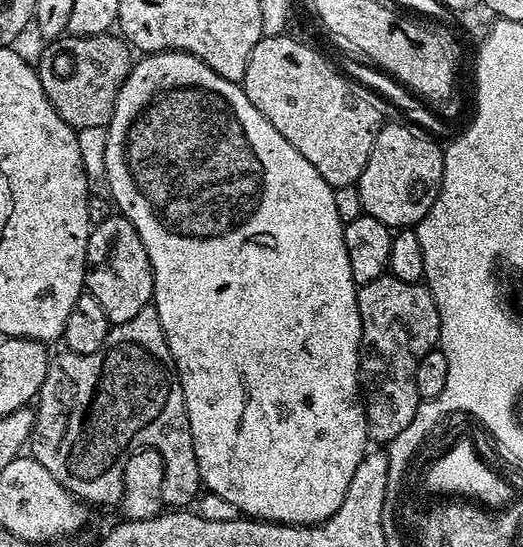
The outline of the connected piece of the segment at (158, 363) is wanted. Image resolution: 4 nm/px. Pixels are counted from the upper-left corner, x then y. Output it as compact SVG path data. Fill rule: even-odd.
M153 304L144 307L136 319L128 319L128 323L120 323L111 328L108 339L104 339L104 347L100 351L92 351L92 355L80 355L69 351L62 351L59 357L55 356L48 367L48 375L44 375L44 383L40 387L36 398L36 412L34 415L34 430L30 432L28 442L29 456L36 458L40 467L48 470L48 475L52 479L59 481L62 486L73 493L75 497L83 502L91 501L94 505L114 505L117 506L122 499L124 491L124 467L128 459L139 449L155 449L162 456L162 466L164 467L164 479L162 480L162 503L166 507L190 507L195 504L200 493L202 476L196 463L196 451L192 443L192 431L188 427L188 415L186 414L186 404L184 403L184 391L178 378L178 368L174 365L174 360L168 347L168 339L164 335L164 327L160 327L160 315L154 310Z

